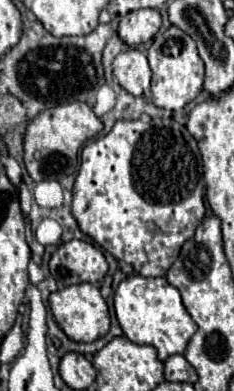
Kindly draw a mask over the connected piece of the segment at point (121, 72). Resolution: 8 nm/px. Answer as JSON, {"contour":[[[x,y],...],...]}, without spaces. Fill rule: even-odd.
{"contour":[[[127,50],[119,54],[113,62],[113,76],[119,86],[131,96],[143,96],[149,90],[151,68],[147,64],[147,54],[141,50]]]}

